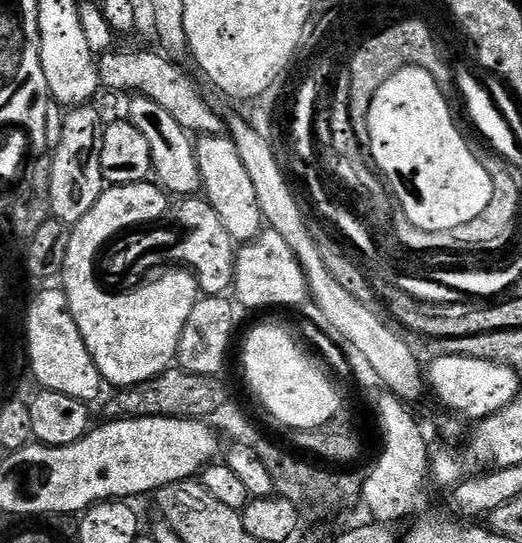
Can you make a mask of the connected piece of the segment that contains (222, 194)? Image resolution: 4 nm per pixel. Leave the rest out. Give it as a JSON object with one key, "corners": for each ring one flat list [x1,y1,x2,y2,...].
{"corners":[[200,136,195,146,195,158,201,175,202,196,206,197,213,211,217,211,225,231,229,231,237,243,254,241,265,229,263,212,257,203,253,179,249,179,249,171,245,171,245,163,241,163,241,155,237,155,230,136]]}

